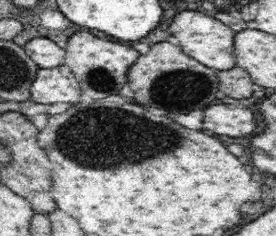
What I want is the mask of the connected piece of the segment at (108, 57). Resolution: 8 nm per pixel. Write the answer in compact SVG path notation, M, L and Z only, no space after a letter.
M89 30L73 33L67 40L65 50L65 64L75 74L81 91L94 100L119 94L123 84L127 81L129 66L132 66L140 56L139 52L129 43L111 38L102 39L96 37Z

